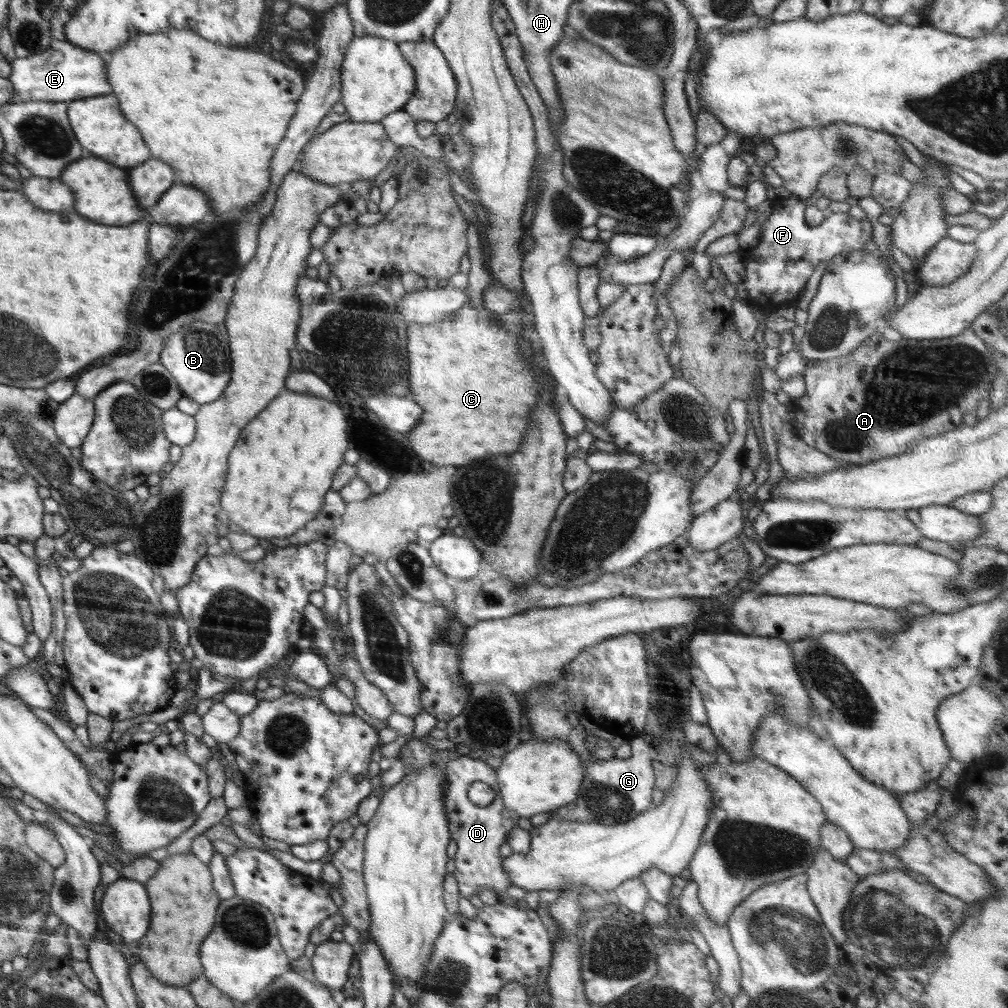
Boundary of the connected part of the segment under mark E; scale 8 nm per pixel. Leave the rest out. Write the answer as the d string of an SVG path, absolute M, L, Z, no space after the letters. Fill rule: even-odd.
M55 38L48 49L26 58L17 56L10 62L10 66L12 73L7 78L14 88L14 97L10 102L71 102L84 97L110 94L113 88L103 55Z

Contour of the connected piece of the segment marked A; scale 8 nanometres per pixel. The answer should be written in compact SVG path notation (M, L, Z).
M972 326L966 328L962 333L948 338L940 337L937 340L910 340L902 338L898 341L892 341L882 336L878 331L864 340L864 342L858 345L858 349L838 358L828 360L813 360L806 363L806 372L804 371L803 377L806 380L805 393L798 401L798 408L800 412L804 414L804 420L802 420L802 426L798 428L802 440L815 448L828 454L830 458L834 460L840 460L840 462L846 462L846 464L863 465L878 459L893 457L902 453L909 452L911 448L916 446L922 439L938 436L944 434L956 427L959 427L963 423L966 413L975 412L978 408L980 400L988 398L990 392L992 392L992 384L996 378L998 366L996 366L995 356L989 352L986 343L978 338L978 335L974 333Z

